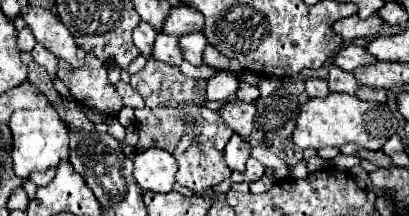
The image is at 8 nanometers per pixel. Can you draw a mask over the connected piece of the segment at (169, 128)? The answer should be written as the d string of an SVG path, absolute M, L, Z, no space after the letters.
M147 59L145 67L131 75L131 87L145 99L145 107L135 111L135 129L139 133L135 151L145 151L149 147L169 151L179 163L177 183L197 193L203 193L231 177L231 169L223 159L223 147L231 139L233 131L227 129L219 111L205 107L205 79L187 77L179 71L179 67Z

